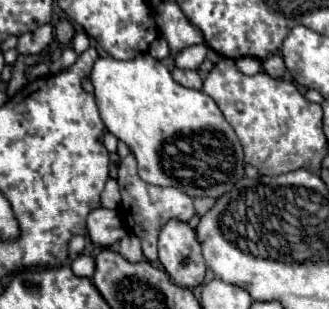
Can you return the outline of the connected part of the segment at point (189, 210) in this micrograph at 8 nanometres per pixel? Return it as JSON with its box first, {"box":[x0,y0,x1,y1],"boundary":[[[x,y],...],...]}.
{"box":[118,154,194,264],"boundary":[[[128,154],[126,158],[120,160],[118,166],[118,184],[120,184],[120,194],[122,194],[122,220],[126,224],[126,228],[136,234],[142,242],[142,254],[148,262],[158,264],[158,254],[156,254],[156,240],[158,234],[162,230],[162,226],[176,218],[180,222],[188,222],[194,216],[194,204],[192,198],[188,198],[188,194],[184,194],[182,190],[176,188],[162,188],[162,186],[154,186],[148,184],[144,180],[138,178],[136,174],[136,158],[132,154]]]}

